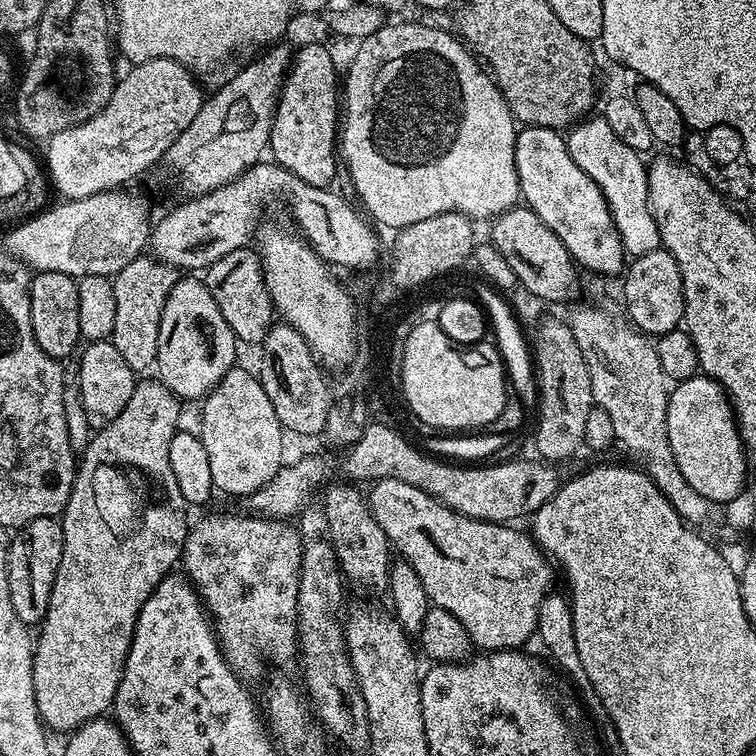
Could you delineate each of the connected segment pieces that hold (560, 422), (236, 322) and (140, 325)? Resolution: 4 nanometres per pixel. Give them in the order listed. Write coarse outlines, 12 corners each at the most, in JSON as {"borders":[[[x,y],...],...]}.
{"borders":[[[567,319],[530,345],[539,392],[535,455],[581,451],[594,407]],[[230,250],[202,279],[241,345],[274,323],[259,251]],[[148,254],[112,280],[110,337],[137,374],[158,354],[162,306],[178,279]]]}

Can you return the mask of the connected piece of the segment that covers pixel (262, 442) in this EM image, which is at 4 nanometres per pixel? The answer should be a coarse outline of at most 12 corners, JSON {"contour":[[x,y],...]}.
{"contour":[[231,368],[198,435],[217,493],[247,498],[285,463],[255,375]]}

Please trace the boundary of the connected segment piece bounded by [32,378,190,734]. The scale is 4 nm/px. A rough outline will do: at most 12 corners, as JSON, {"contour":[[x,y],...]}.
{"contour":[[137,379],[59,517],[34,698],[115,705],[146,598],[181,563],[182,401]]}

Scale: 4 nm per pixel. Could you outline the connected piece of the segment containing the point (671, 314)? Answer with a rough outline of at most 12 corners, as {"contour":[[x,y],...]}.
{"contour":[[663,246],[623,273],[623,311],[649,337],[681,327],[678,262]]}

